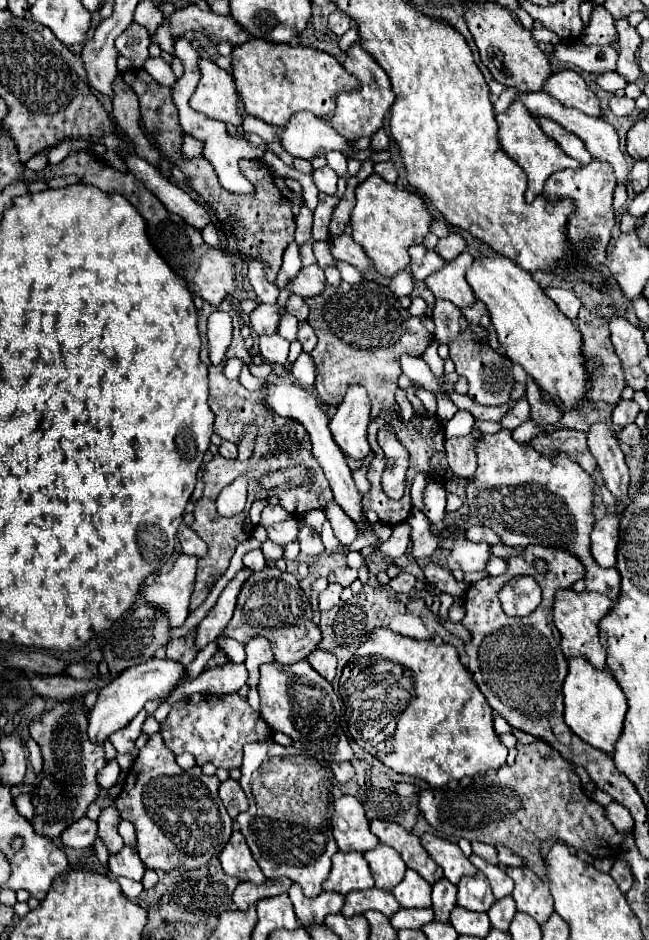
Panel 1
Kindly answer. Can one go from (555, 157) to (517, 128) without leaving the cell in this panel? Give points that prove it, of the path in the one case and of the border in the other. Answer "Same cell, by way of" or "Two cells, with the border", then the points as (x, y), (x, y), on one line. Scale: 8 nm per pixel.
Same cell, by way of (540, 143)

